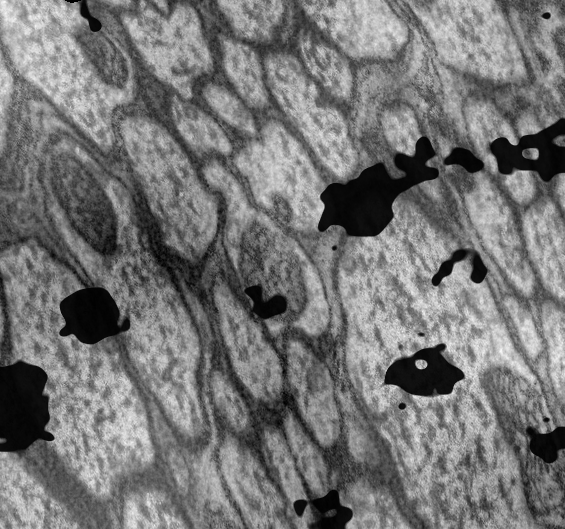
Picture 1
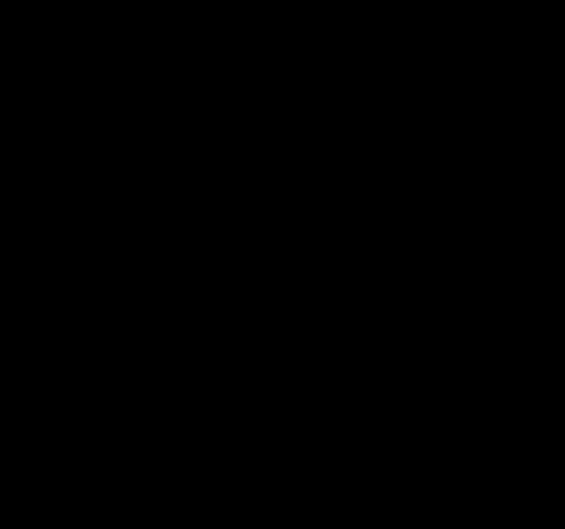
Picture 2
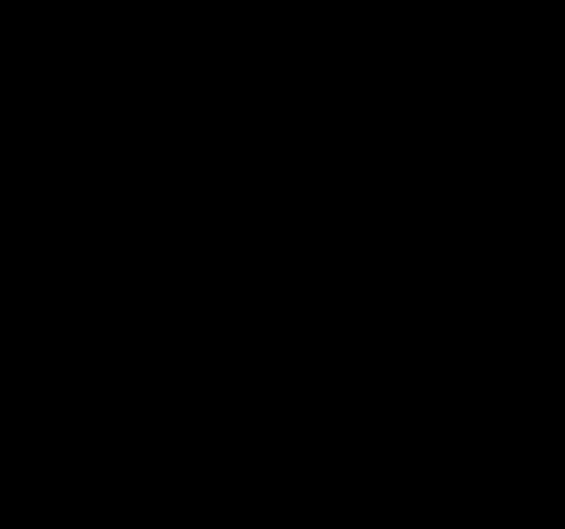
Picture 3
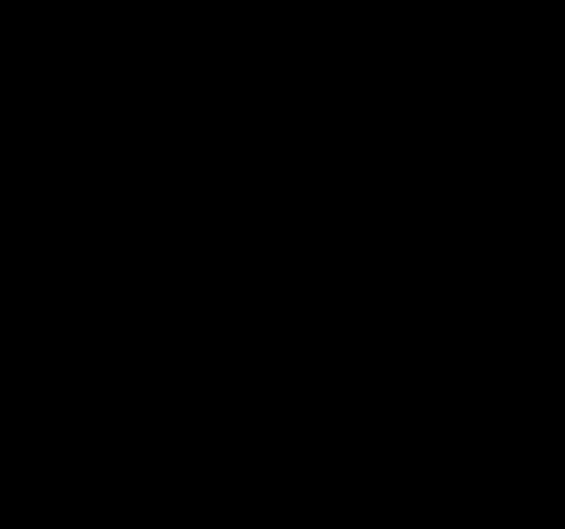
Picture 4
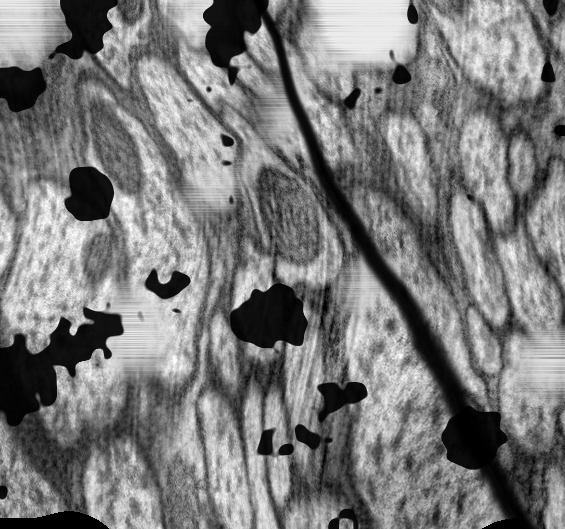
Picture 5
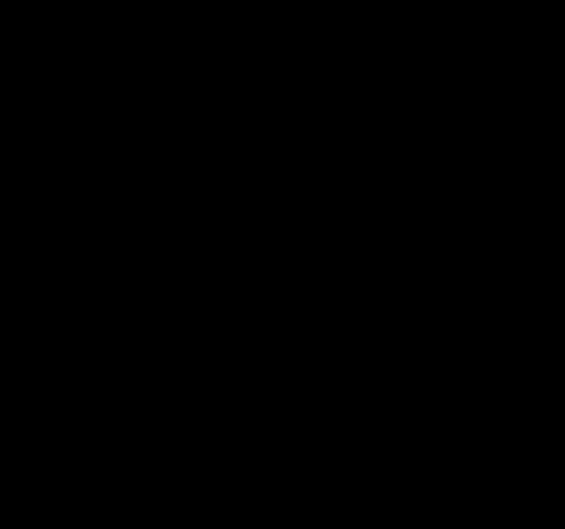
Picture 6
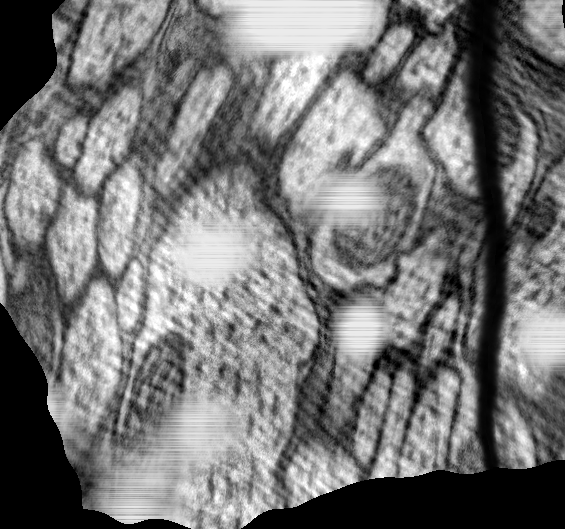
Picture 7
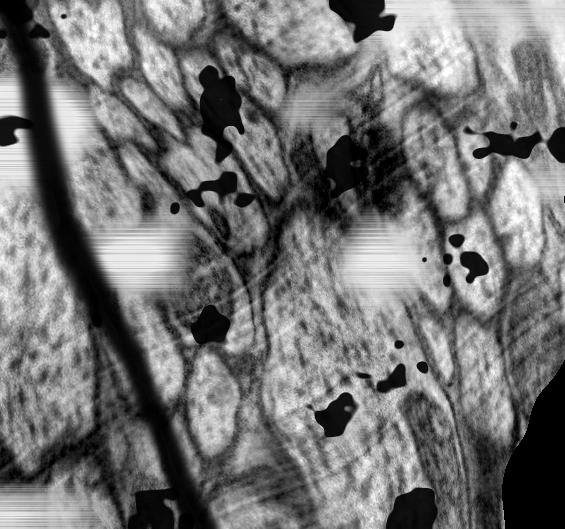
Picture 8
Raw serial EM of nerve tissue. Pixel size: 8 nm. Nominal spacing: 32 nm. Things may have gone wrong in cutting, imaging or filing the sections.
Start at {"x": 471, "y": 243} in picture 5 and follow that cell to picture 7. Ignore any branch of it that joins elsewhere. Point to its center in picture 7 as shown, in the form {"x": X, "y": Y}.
{"x": 119, "y": 200}

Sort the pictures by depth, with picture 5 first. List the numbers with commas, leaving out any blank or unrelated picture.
5, 7, 1, 8

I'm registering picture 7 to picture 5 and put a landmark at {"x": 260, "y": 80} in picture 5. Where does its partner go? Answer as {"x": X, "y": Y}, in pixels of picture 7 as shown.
{"x": 377, "y": 62}

